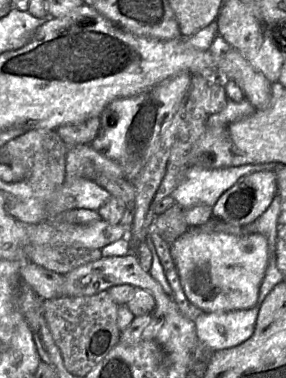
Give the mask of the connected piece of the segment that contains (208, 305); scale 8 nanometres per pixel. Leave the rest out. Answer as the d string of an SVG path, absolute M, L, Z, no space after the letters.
M190 227L170 244L170 255L187 300L202 312L228 312L253 308L270 259L263 234L236 236Z

